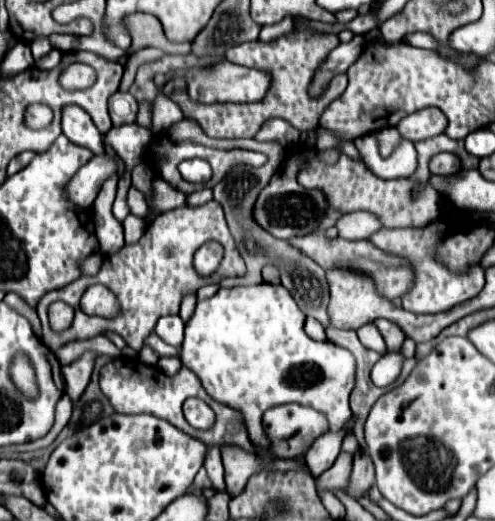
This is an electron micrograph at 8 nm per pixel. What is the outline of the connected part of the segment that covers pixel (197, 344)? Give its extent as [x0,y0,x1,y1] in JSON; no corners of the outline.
[179,284,355,448]

